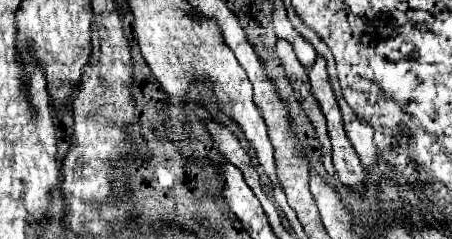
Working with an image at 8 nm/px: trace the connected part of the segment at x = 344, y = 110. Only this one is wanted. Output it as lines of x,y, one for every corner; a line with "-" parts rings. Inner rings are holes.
337,86
337,88
339,88
339,96
341,96
339,108
341,108
341,114
343,114
343,124
345,124
347,138
351,140
353,148
357,150
357,154
361,158
361,164
365,168
369,168
377,162
377,148
375,148
375,142
373,142
373,128
355,118
355,114
351,112
351,106
343,100
341,86

